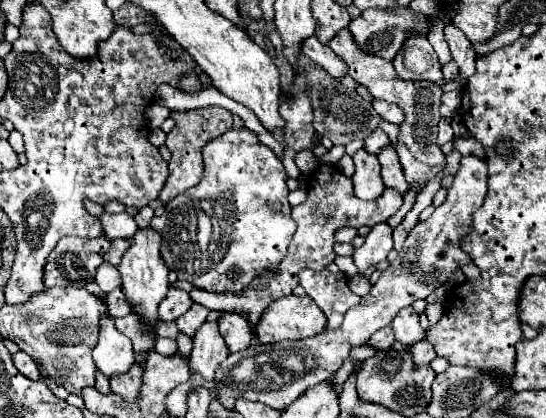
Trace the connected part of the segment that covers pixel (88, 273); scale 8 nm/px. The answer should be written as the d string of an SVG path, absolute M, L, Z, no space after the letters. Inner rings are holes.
M106 236L100 238L60 238L56 248L52 250L52 254L48 256L46 268L44 268L44 284L46 288L52 286L86 286L90 282L94 282L96 276L96 268L104 262L104 254L110 248L110 240Z

